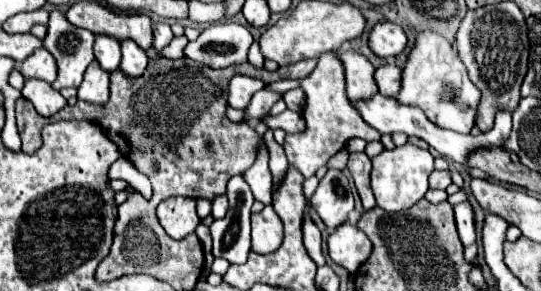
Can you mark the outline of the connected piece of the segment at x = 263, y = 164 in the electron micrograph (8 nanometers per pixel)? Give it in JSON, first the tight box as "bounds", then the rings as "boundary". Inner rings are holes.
{"bounds":[242,145,272,205],"boundary":[[[266,145],[260,147],[254,165],[242,177],[250,185],[256,201],[260,201],[264,205],[272,203],[272,179],[270,179],[270,169],[268,169],[268,151],[266,151]]]}

